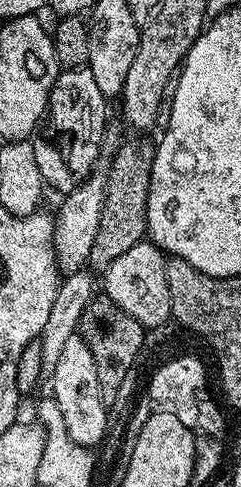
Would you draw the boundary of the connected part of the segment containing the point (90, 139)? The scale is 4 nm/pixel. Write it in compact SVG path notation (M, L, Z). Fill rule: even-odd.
M88 66L71 67L58 74L39 131L41 139L32 140L39 173L50 188L68 193L93 174L98 166L97 158L103 155L107 122L105 106L105 95L99 93L99 85L95 85L95 77L91 77Z

